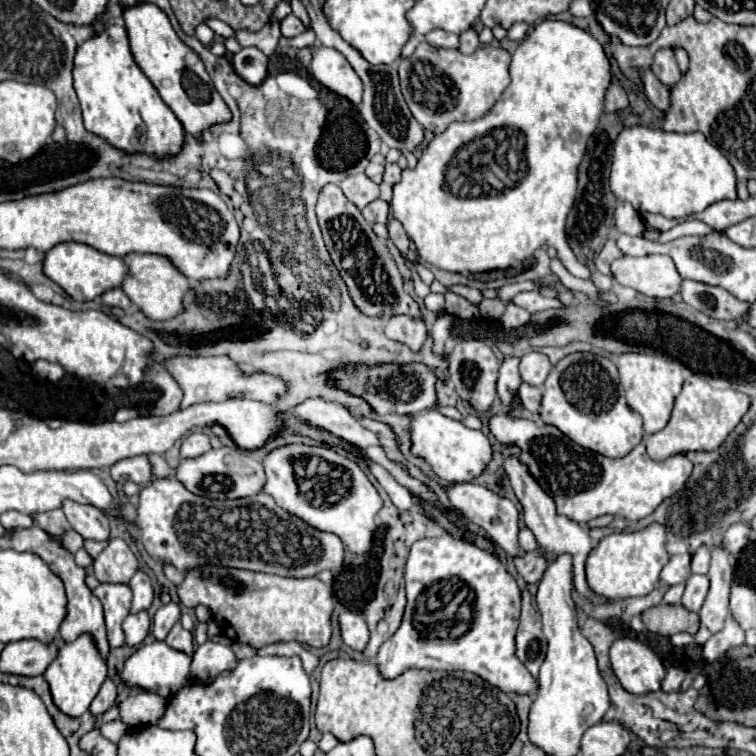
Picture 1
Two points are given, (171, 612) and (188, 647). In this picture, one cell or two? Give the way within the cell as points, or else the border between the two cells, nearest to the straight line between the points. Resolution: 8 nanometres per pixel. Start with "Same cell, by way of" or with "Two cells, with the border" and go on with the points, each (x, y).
Two cells, with the border (165, 641), (166, 636), (168, 636), (170, 630), (174, 627), (174, 624), (180, 620)

